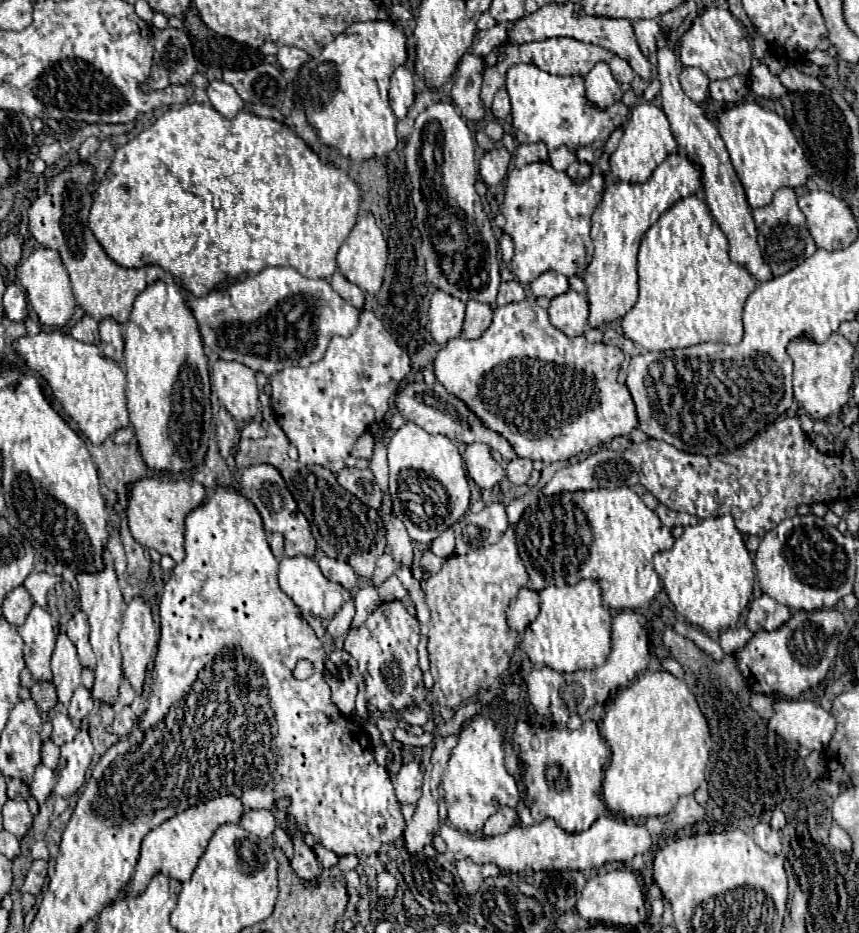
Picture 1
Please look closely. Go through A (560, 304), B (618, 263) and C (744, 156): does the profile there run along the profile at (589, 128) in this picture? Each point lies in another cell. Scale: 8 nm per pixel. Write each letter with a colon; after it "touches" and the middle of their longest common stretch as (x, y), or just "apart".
A: apart
B: apart
C: apart

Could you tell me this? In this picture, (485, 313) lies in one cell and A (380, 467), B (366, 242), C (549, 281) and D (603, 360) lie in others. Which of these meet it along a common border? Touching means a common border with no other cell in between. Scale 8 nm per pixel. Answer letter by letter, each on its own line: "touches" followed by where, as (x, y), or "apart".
A: apart
B: apart
C: apart
D: touches (484, 331)

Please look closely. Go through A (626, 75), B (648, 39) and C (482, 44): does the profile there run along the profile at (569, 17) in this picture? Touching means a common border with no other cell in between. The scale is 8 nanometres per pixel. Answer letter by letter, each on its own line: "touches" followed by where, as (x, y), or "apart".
A: touches (625, 61)
B: touches (637, 41)
C: touches (506, 33)

